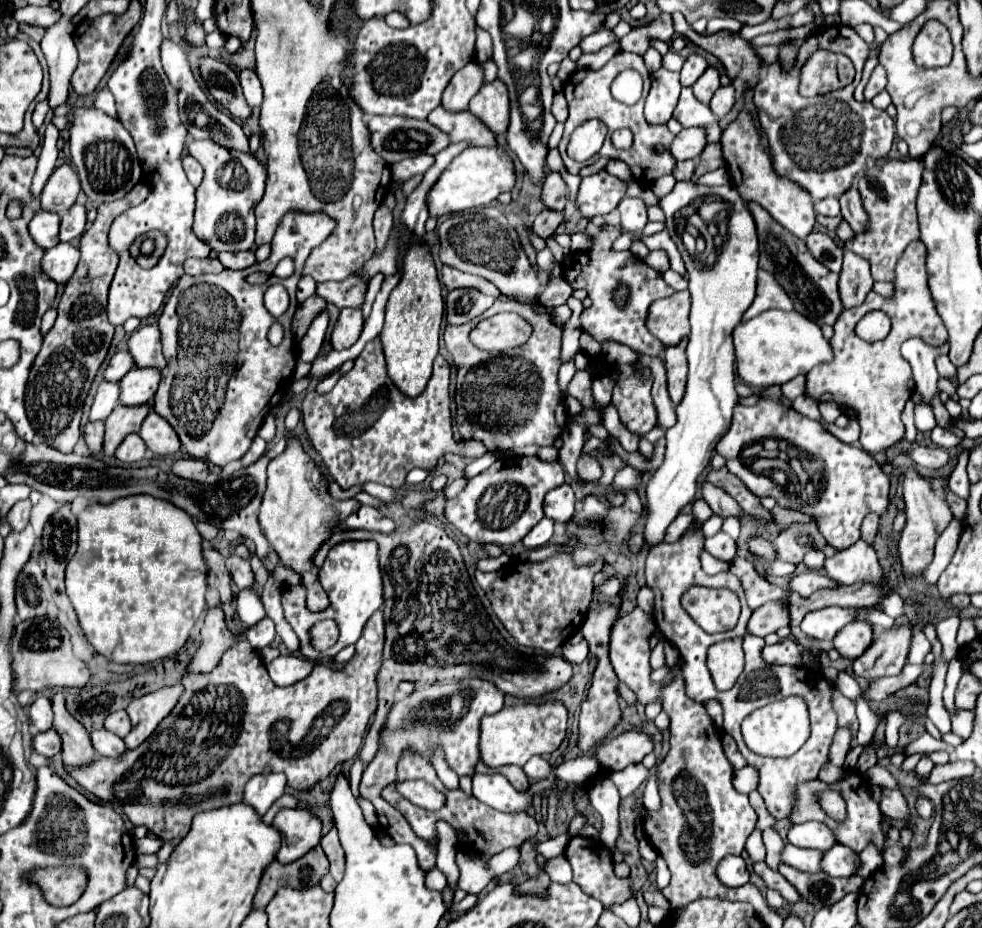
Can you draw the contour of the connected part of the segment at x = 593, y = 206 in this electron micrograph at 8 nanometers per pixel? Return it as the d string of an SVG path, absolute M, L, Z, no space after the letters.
M607 170L583 178L577 192L577 206L581 216L589 220L593 216L609 214L621 202L625 190L627 182L609 174Z

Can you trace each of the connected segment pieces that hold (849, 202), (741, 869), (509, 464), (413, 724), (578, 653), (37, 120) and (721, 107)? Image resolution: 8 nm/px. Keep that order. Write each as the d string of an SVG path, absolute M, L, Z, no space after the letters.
M855 186L849 188L849 192L845 192L845 196L839 198L839 202L841 202L841 216L849 222L853 232L863 232L869 222L861 204L859 190Z
M725 856L717 864L717 878L727 888L737 888L749 882L749 872L741 856Z
M513 456L493 462L487 470L469 478L465 488L445 500L445 518L469 540L483 544L513 546L525 538L525 534L543 518L543 498L549 490L565 482L561 464L543 462L535 456Z
M467 678L467 680L453 682L453 684L433 684L429 688L425 688L425 686L417 688L409 698L397 700L389 712L387 724L381 732L381 740L385 740L383 748L379 748L373 762L365 766L359 790L361 790L361 796L365 796L373 802L381 828L397 844L409 844L417 852L417 862L421 864L423 870L435 866L433 850L429 848L429 844L425 844L421 838L417 838L413 834L411 826L407 824L407 820L395 808L391 808L391 804L387 804L381 798L381 790L391 780L395 780L397 760L399 760L401 752L409 746L417 748L417 752L421 756L429 758L429 746L439 744L445 750L449 766L459 776L473 776L473 766L479 762L479 746L477 746L479 744L479 720L485 714L499 712L503 708L503 698L505 698L505 694L493 682L481 680L481 678Z
M581 640L579 644L565 644L561 650L563 658L571 664L581 664L589 656L589 644L587 640Z
M45 98L43 102L37 102L37 106L35 106L35 110L33 110L33 126L35 126L37 130L43 126L43 120L45 120L45 116L47 116L49 110L51 110L51 108L49 108L47 98Z
M729 84L729 86L721 86L713 98L711 98L711 110L717 118L723 118L735 104L735 88Z

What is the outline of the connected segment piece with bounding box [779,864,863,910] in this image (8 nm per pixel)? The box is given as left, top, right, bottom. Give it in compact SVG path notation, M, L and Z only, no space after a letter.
M787 864L779 866L779 872L795 886L799 896L813 904L815 910L823 906L831 906L839 902L849 892L859 892L863 886L863 878L851 876L851 878L833 878L825 874L803 874Z

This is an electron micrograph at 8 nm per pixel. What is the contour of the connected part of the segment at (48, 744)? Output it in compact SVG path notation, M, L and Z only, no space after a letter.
M55 730L41 732L33 738L33 748L35 748L35 752L43 754L45 758L53 758L55 754L61 752L61 738Z

